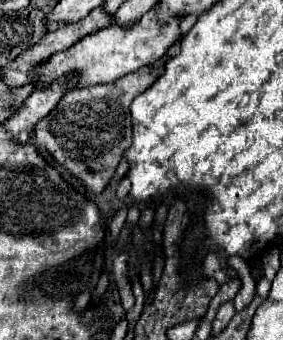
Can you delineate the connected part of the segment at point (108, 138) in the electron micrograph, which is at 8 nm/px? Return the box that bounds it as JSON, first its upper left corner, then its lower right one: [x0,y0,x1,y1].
[34,66,156,192]

